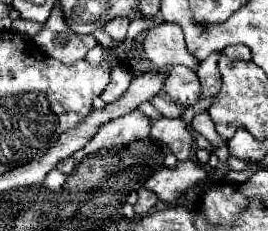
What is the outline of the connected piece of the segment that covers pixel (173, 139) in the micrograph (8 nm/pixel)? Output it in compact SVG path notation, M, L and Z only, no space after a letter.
M157 119L151 127L151 137L165 143L169 151L179 159L187 161L191 157L191 135L187 131L187 125L181 119Z

